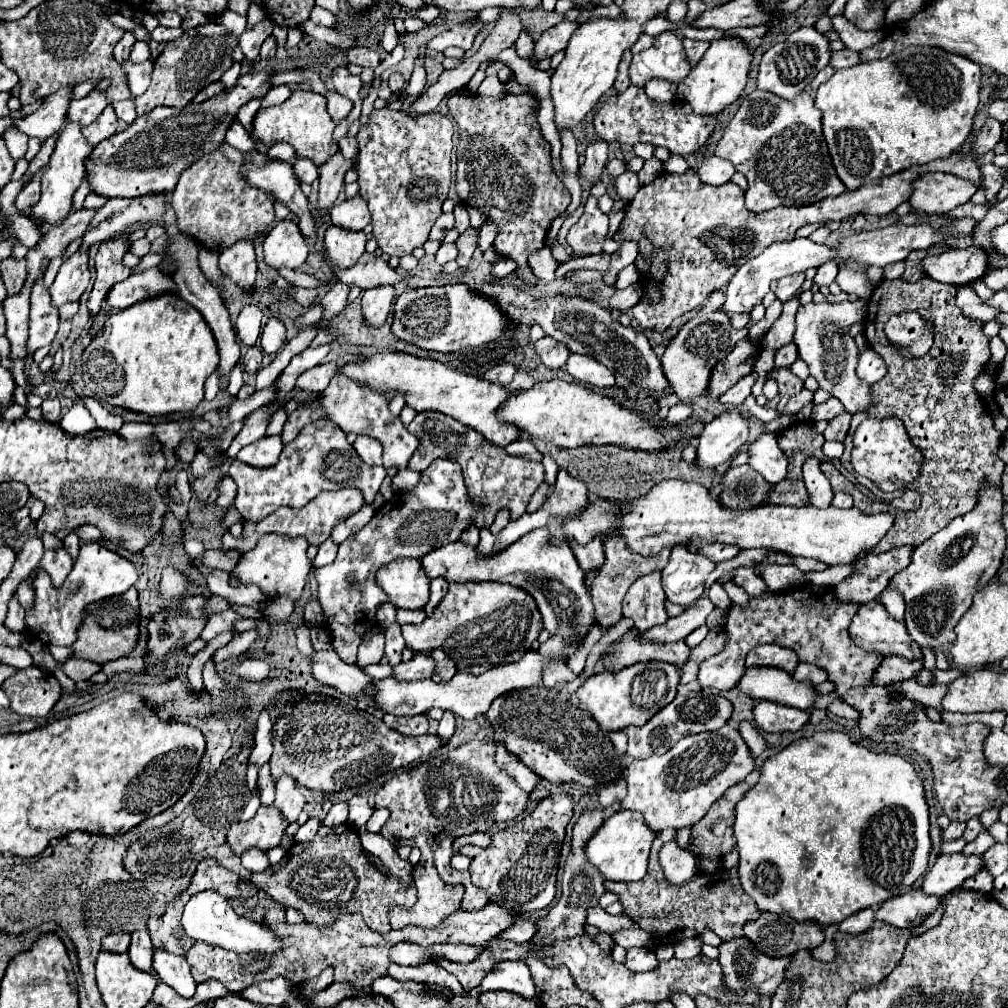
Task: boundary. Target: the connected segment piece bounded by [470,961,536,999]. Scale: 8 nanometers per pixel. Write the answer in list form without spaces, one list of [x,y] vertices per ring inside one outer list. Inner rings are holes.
[[[500,961],[492,967],[492,971],[484,977],[482,985],[472,989],[470,995],[476,999],[482,991],[488,989],[504,989],[518,993],[522,997],[536,997],[534,981],[530,977],[530,969],[522,961]]]

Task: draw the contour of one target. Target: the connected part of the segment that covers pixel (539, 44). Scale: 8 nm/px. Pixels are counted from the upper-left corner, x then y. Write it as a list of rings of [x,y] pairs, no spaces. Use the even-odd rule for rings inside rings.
[[[560,21],[554,27],[542,31],[542,35],[534,41],[534,59],[542,61],[546,57],[552,57],[556,51],[566,49],[576,27],[576,21]]]

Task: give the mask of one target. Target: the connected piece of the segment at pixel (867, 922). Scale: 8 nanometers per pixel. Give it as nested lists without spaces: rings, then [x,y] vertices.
[[[868,907],[868,909],[862,909],[860,913],[854,913],[852,917],[846,917],[840,923],[840,931],[842,933],[856,935],[856,933],[862,933],[862,931],[870,929],[872,927],[872,921],[874,921],[874,909]]]

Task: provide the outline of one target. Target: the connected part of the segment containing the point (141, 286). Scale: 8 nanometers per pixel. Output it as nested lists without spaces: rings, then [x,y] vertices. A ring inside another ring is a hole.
[[[158,267],[140,271],[126,281],[116,283],[106,297],[106,305],[110,309],[126,309],[142,299],[156,297],[162,293],[176,293],[176,285],[170,275],[160,273]]]

